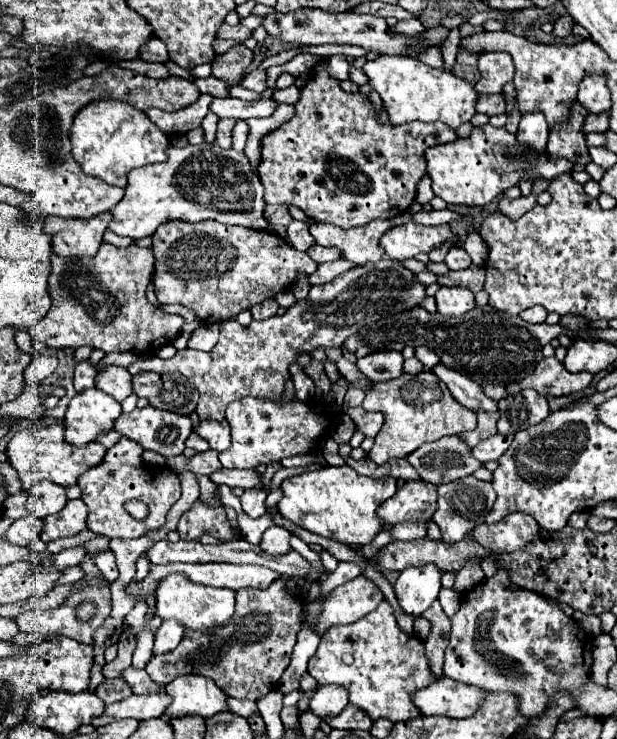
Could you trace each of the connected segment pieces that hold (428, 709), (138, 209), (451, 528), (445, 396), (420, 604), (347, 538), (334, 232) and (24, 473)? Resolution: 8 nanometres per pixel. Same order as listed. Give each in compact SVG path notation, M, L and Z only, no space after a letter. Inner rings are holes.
M442 677L432 685L412 693L412 703L422 715L446 715L446 717L470 717L480 705L482 689L474 685L464 685Z
M186 145L166 149L168 159L148 167L134 169L128 175L124 199L112 209L114 219L108 229L116 235L142 239L152 235L162 223L188 221L198 223L214 219L226 225L242 225L252 229L268 229L264 219L264 187L260 177L252 171L248 157L236 149L204 149L202 145Z
M464 477L446 485L438 487L438 509L432 517L432 521L440 527L442 531L442 539L446 543L456 543L460 539L464 539L468 535L468 531L472 531L476 525L484 523L486 515L490 513L492 505L494 505L496 493L492 489L492 483L484 483L478 481L476 477Z
M426 371L422 375L402 373L398 379L372 383L362 407L366 411L380 411L386 419L384 427L374 439L374 447L370 449L370 459L376 465L384 465L392 457L408 457L426 441L438 441L446 435L460 435L464 431L476 429L476 413L460 405L432 371Z
M434 565L404 569L394 585L400 609L406 615L420 617L438 599L440 577L442 573Z
M344 465L344 467L320 467L320 469L304 471L296 477L286 479L282 483L282 491L284 491L284 497L278 503L278 511L282 513L282 517L294 521L296 525L300 525L312 533L324 535L328 539L334 539L338 543L352 547L352 545L370 543L384 529L384 521L376 515L376 509L398 491L398 483L392 477L384 477L384 481L372 479L372 477L362 477L352 467Z
M382 219L352 229L340 229L328 223L312 223L310 233L318 245L338 247L342 251L342 259L364 265L364 263L376 263L384 257L384 249L380 247L380 237L392 227L394 227L392 221L382 221Z
M50 425L50 427L40 427L40 429L24 429L12 437L8 443L8 459L10 465L16 469L18 479L22 483L22 489L32 489L36 481L48 479L54 481L62 487L72 487L78 483L78 477L86 473L88 469L96 467L102 463L106 455L106 447L100 443L92 443L88 447L76 447L70 445L64 439L64 427L62 425Z

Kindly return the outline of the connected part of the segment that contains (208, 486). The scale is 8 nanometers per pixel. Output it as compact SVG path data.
M204 477L204 481L198 481L198 485L200 485L200 499L202 499L204 503L208 503L208 505L220 505L220 501L214 499L216 485L212 485L208 477Z

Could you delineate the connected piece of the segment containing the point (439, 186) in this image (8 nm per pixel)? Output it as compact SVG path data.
M490 123L474 127L466 139L456 139L452 143L426 149L426 161L434 193L442 197L447 204L468 207L490 203L504 189L518 185L522 179L550 181L560 173L570 173L574 167L572 161L566 159L552 161L546 151L538 153L526 145L520 145L516 133L510 133L504 127L492 127Z

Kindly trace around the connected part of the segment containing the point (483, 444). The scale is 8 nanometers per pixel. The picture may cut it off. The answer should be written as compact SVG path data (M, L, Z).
M494 435L494 437L488 437L486 441L480 441L474 449L472 449L472 455L486 463L486 461L496 461L500 455L504 455L504 451L510 447L514 435Z

